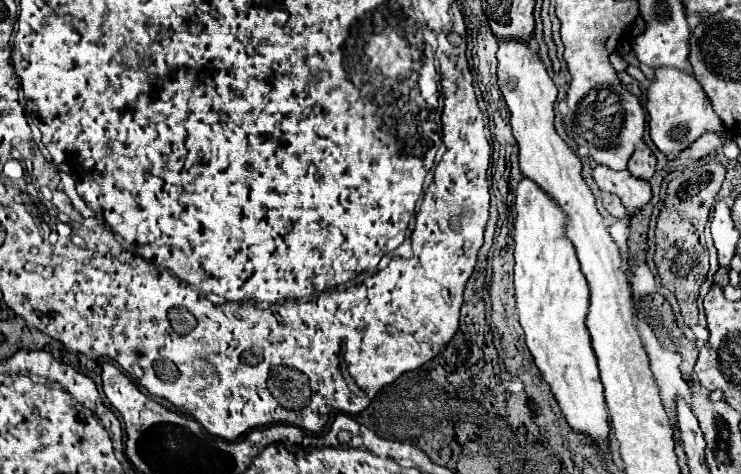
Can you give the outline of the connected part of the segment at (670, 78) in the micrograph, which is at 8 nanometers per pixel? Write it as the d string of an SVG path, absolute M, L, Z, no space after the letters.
M657 68L655 70L655 80L647 88L645 108L649 112L651 140L667 156L679 154L681 150L691 146L703 132L709 132L709 130L721 132L721 126L723 126L719 116L713 112L711 102L707 94L703 92L701 84L693 76L677 68Z

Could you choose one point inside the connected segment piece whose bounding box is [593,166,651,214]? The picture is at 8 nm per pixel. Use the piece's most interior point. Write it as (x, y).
(634, 192)

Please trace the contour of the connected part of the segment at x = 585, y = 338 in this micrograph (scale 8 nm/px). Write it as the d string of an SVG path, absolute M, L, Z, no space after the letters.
M523 178L515 190L515 298L527 348L535 358L543 380L551 386L569 426L589 434L607 454L609 414L599 380L597 356L585 326L589 310L589 286L579 268L573 242L565 234L567 214L531 178Z

